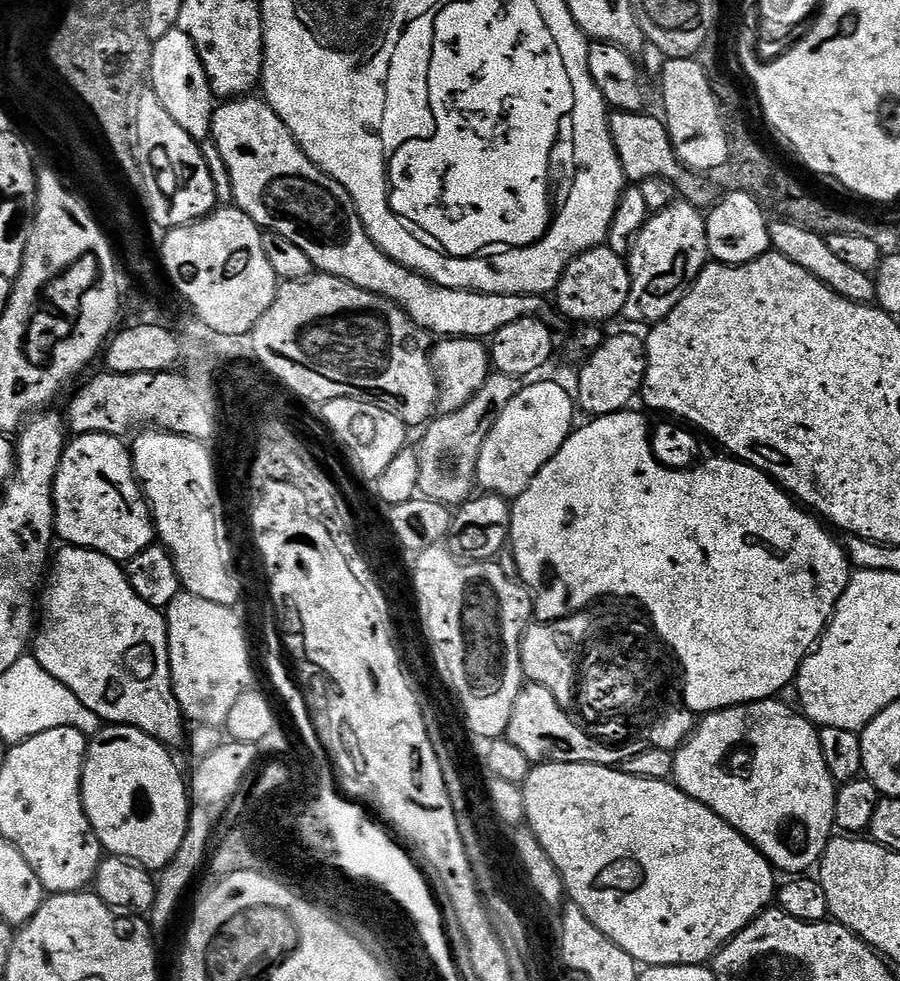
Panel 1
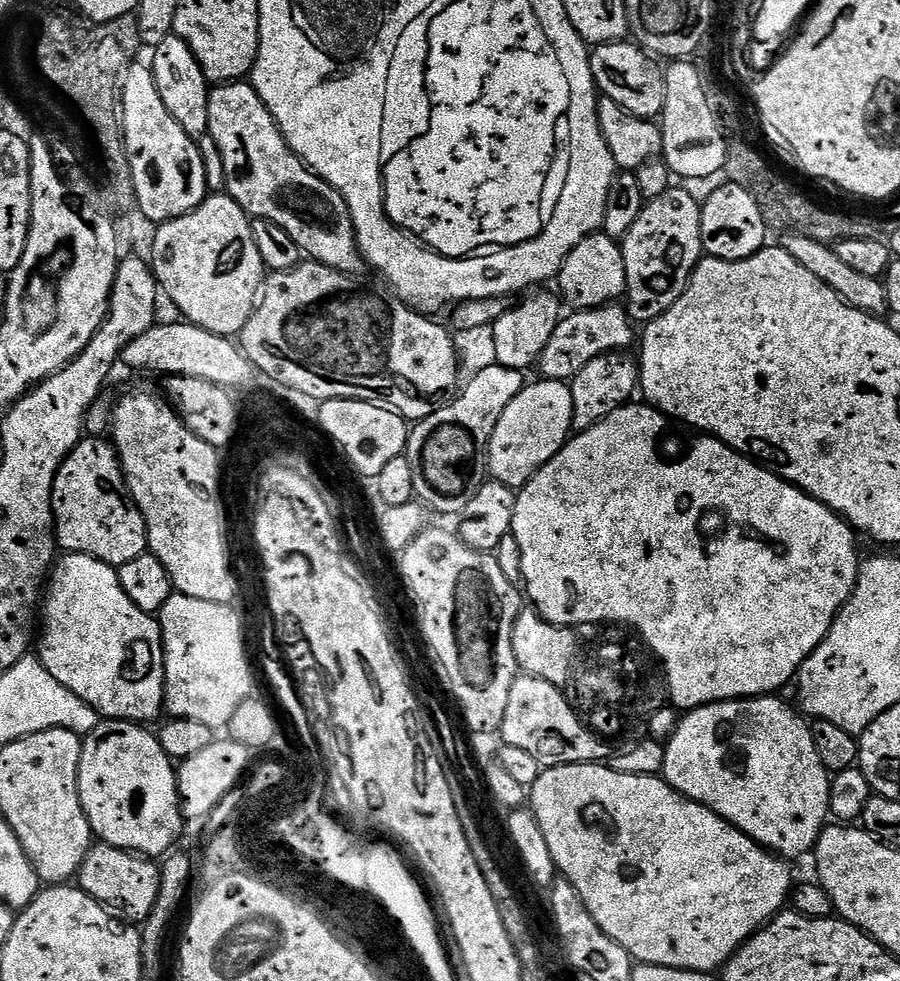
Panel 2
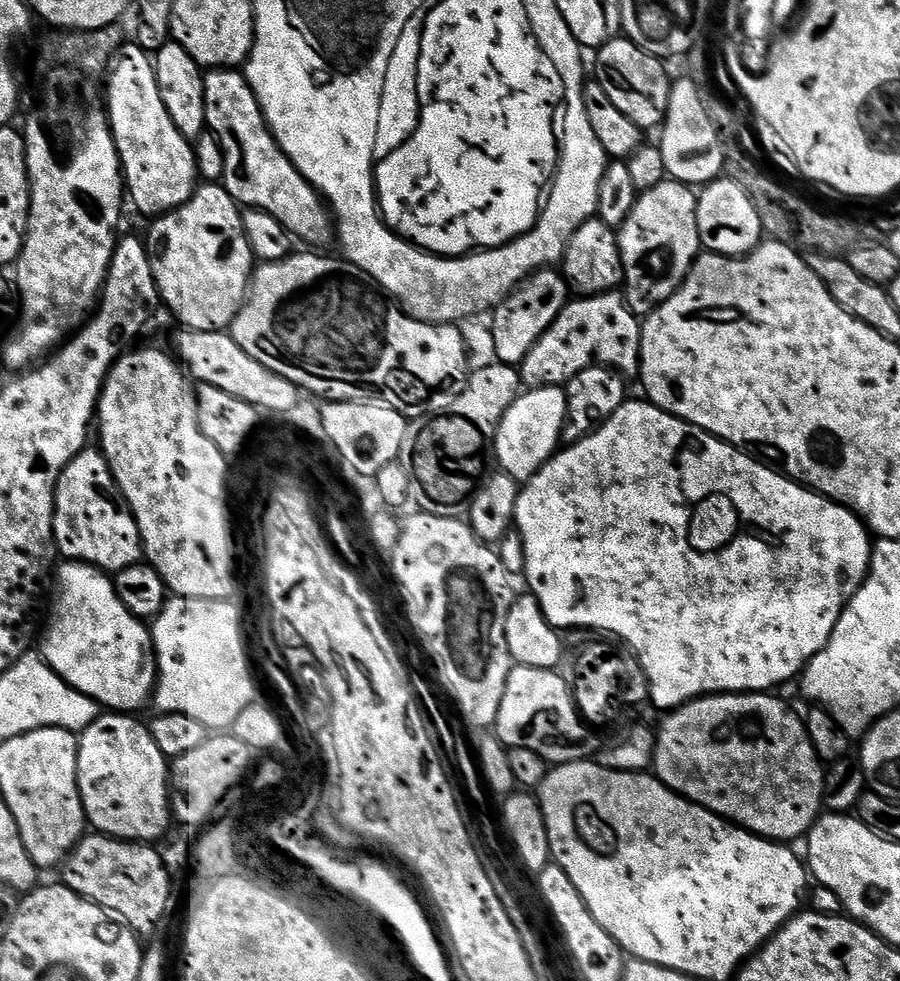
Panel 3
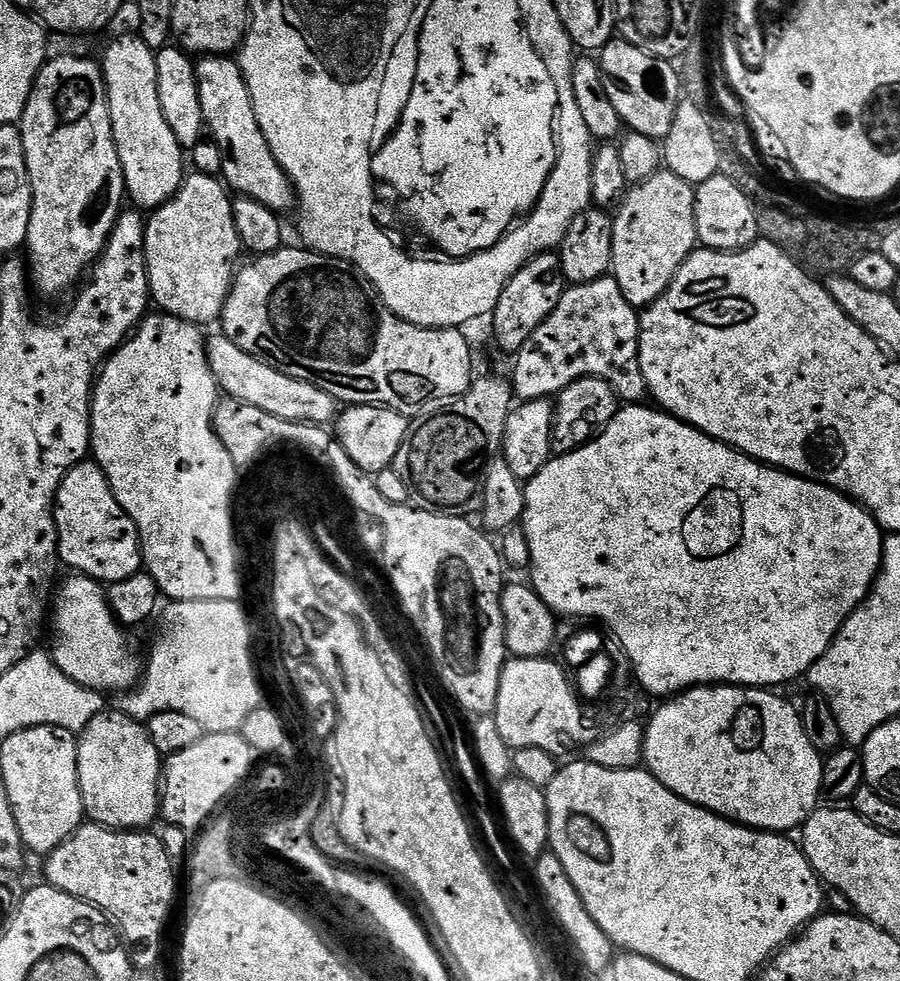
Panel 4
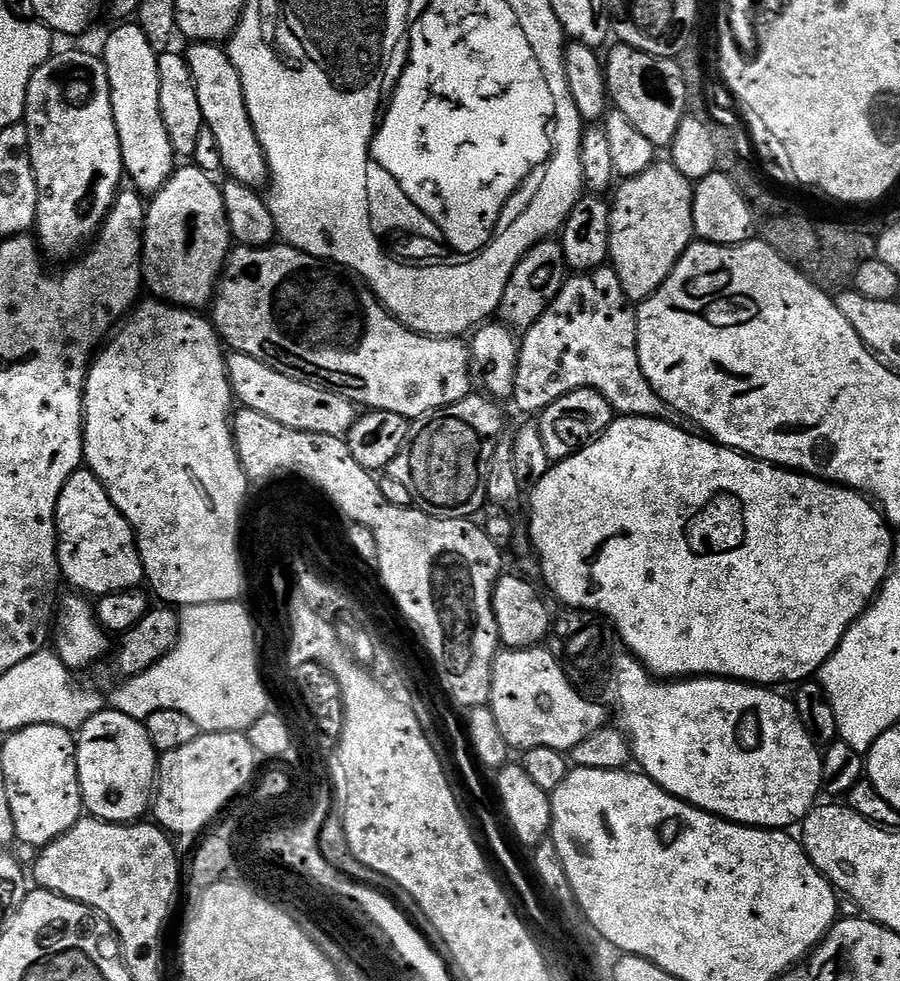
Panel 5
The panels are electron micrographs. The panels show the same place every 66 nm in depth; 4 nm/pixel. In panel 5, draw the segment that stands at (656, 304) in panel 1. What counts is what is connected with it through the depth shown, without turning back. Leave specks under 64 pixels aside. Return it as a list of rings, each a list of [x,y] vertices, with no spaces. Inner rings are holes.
[[[657,162],[621,185],[615,189],[616,197],[610,200],[612,225],[608,259],[629,301],[639,302],[659,290],[684,251],[694,243],[694,184],[671,162]]]

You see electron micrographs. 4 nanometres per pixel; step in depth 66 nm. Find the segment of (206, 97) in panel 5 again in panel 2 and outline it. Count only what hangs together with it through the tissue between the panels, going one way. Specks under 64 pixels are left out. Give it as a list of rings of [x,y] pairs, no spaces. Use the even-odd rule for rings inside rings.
[[[251,83],[222,84],[209,91],[208,136],[218,146],[222,166],[226,166],[227,195],[233,196],[249,217],[282,226],[309,261],[349,274],[365,267],[366,261],[356,247],[356,231],[346,198],[290,150]]]

